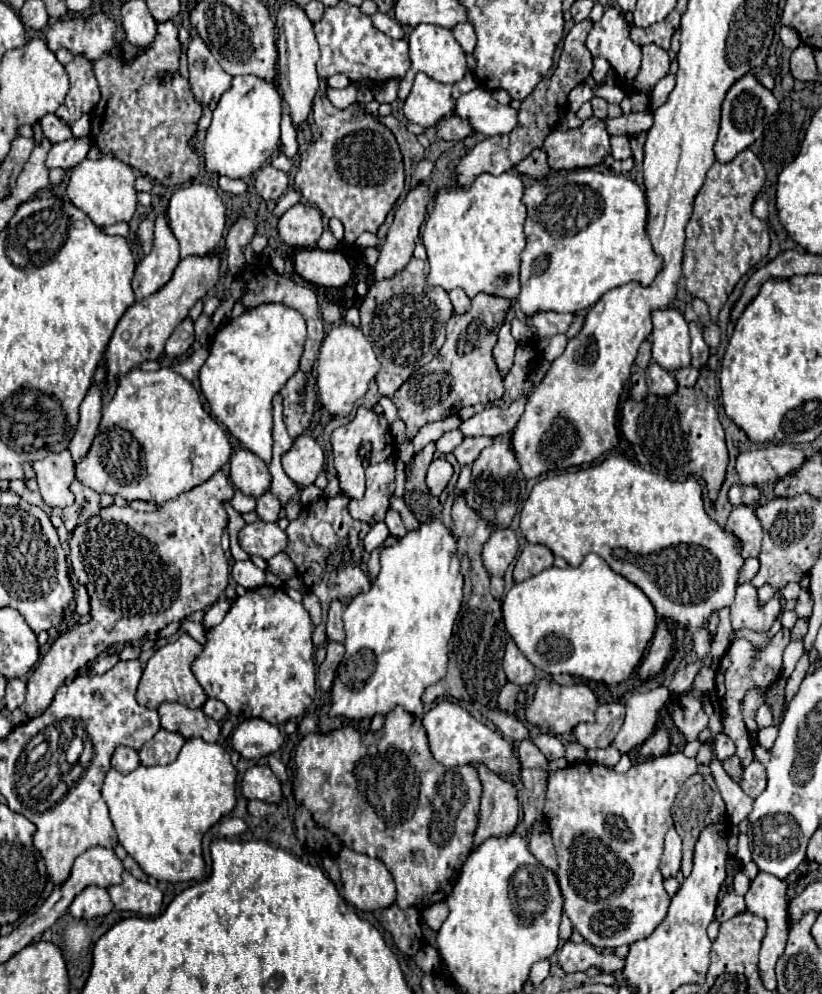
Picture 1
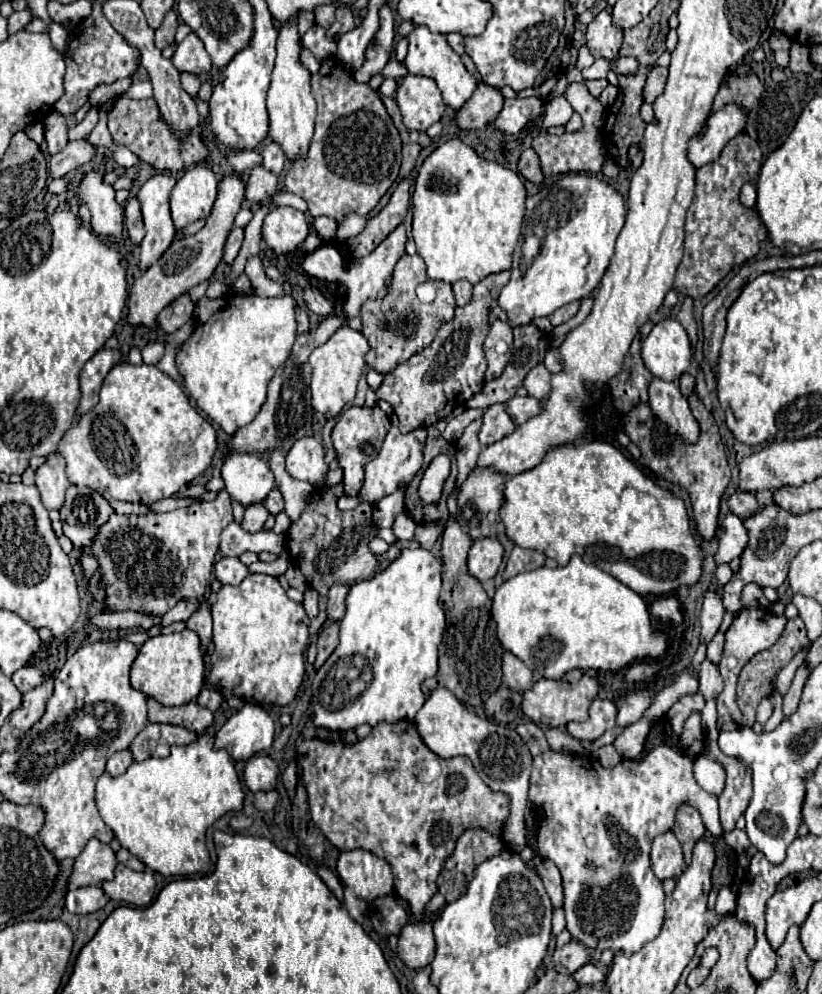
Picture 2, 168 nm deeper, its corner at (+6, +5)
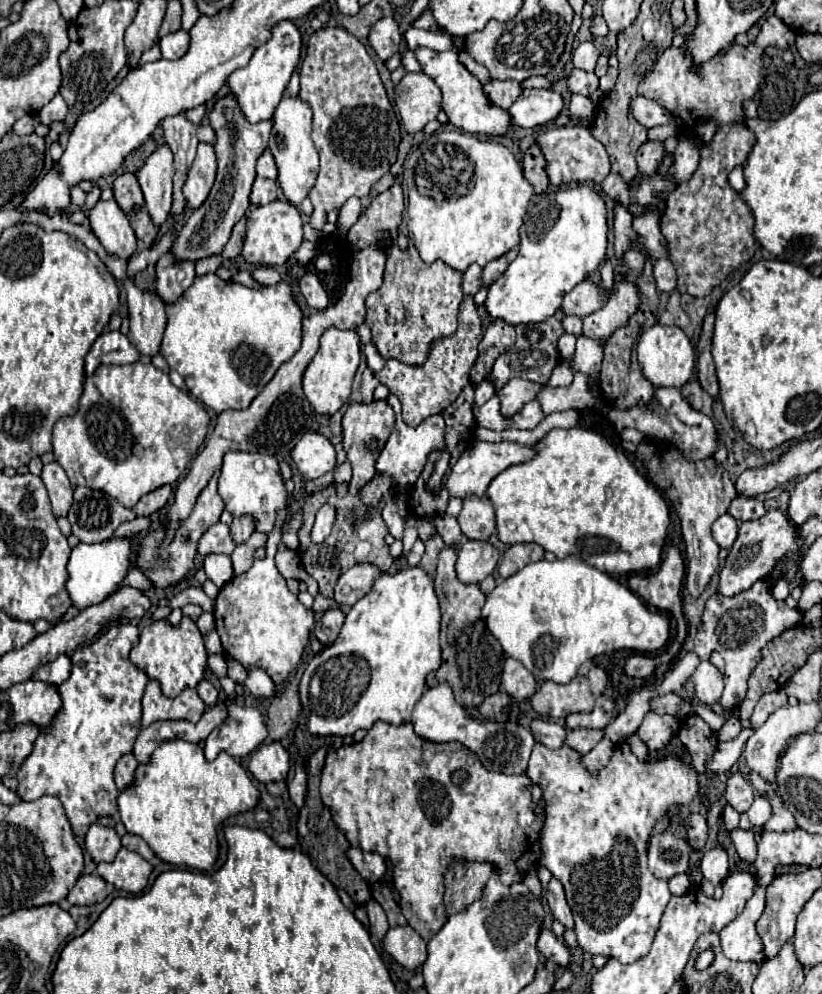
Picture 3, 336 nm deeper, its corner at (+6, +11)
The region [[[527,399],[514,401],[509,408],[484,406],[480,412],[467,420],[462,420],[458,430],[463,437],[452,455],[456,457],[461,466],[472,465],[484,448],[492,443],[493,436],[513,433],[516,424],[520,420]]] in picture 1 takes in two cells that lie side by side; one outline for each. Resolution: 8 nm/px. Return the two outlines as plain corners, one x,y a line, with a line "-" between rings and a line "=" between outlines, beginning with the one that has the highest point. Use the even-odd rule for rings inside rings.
527,399
514,401
509,408
484,406
480,412
467,420
462,420
458,430
463,438
467,437
493,437
499,434
513,433
520,420
=
492,437
463,438
462,443
454,448
452,455
456,457
461,466
465,466
466,464
472,465
474,460
478,458
478,455
482,453
482,450
488,447
490,443
492,443

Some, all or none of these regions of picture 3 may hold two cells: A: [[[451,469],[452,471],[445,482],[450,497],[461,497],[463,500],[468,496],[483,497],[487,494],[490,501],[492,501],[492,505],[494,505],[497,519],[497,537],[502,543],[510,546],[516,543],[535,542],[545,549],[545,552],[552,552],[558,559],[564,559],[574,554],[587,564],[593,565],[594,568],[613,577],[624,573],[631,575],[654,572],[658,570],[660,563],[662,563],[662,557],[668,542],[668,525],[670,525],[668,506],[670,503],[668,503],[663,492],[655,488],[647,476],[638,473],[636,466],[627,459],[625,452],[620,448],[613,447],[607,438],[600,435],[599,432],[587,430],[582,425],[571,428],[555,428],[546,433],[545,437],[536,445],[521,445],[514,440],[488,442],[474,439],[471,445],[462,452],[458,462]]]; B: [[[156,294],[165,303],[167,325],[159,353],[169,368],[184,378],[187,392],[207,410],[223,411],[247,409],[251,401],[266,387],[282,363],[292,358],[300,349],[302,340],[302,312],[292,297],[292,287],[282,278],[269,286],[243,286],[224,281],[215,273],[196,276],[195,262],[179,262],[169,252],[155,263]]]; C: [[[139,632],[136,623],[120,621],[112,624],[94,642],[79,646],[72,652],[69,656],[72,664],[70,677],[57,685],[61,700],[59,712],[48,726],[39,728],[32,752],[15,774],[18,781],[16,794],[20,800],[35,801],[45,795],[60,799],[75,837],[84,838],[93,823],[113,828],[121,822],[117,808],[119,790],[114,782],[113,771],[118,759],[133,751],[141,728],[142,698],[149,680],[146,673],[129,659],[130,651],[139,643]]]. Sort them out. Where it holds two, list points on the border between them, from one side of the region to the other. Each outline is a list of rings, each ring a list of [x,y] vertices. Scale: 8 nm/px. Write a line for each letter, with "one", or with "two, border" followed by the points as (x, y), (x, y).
A: two, border (536, 445), (536, 451), (530, 460), (512, 464), (502, 470), (487, 486), (487, 493)
B: two, border (197, 276), (176, 300), (165, 306)
C: one

